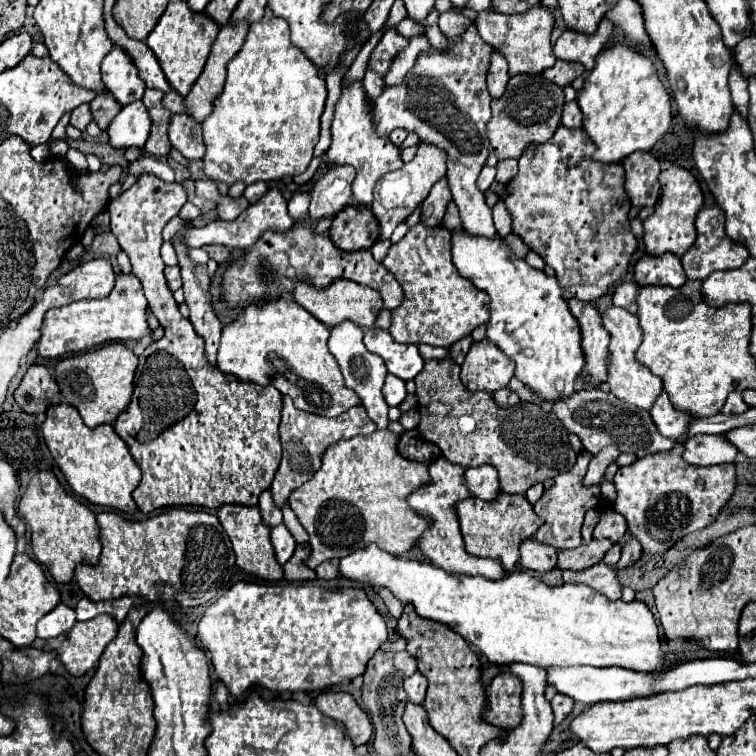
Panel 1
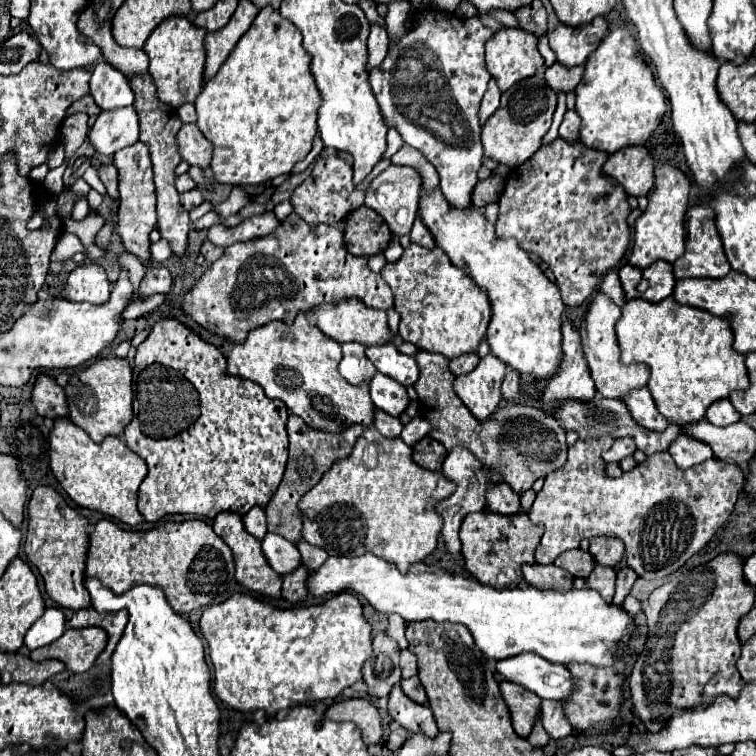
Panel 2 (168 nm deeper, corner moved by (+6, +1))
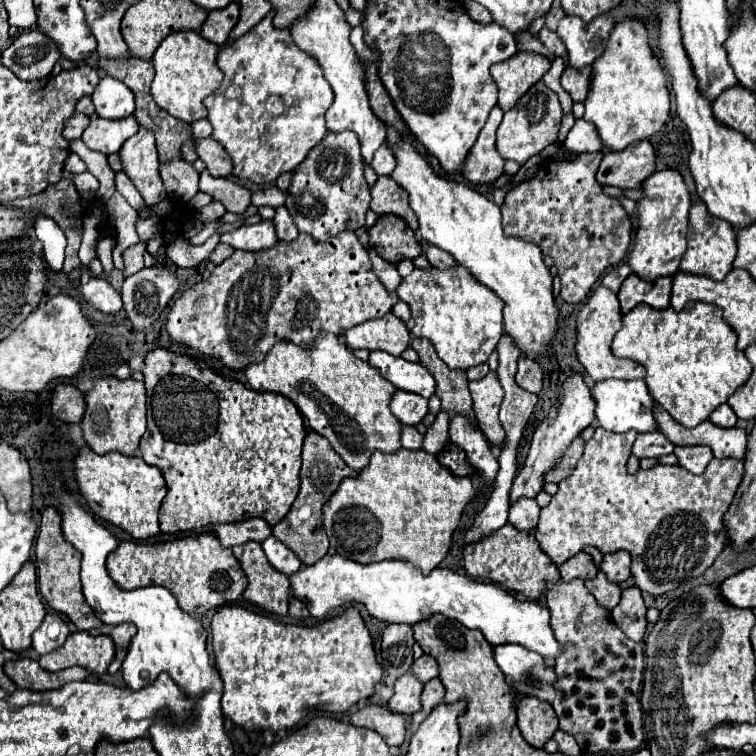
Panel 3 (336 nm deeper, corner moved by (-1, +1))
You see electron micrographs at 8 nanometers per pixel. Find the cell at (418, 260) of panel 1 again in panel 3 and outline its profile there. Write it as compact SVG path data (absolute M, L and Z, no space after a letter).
M455 264L447 270L415 268L413 274L401 280L397 288L399 300L407 302L415 326L413 336L427 338L435 346L439 358L449 368L467 370L481 362L487 362L503 336L503 302L463 266Z

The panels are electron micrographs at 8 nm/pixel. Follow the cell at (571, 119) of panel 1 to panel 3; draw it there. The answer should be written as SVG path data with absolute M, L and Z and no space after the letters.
M583 118L575 120L573 128L569 130L569 134L567 134L565 142L563 142L563 148L571 150L571 152L577 152L577 154L603 150L601 140L597 140L597 130L593 128L593 124L589 124Z

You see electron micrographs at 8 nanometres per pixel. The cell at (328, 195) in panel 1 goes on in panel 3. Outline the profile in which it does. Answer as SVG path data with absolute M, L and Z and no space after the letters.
M353 132L327 134L309 156L297 166L293 182L289 186L285 208L293 216L299 232L311 234L315 240L325 242L337 236L341 230L357 230L365 224L365 212L369 210L371 194L363 178L363 160L359 152L359 140Z

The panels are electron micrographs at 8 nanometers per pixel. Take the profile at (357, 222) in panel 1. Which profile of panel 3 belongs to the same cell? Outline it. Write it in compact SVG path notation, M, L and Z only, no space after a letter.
M385 214L367 230L369 248L375 250L383 260L397 264L403 258L413 260L421 254L421 242L417 234L399 216Z

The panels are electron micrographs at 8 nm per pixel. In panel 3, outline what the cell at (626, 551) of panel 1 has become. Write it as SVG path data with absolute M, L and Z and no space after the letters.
M631 586L623 590L621 602L611 610L611 618L625 632L627 638L641 642L647 632L645 612L647 608L641 598L641 590L637 586Z

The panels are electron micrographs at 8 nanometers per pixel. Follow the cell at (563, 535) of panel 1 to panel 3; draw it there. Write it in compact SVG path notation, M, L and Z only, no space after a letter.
M597 426L593 438L585 444L583 456L581 456L579 464L575 466L573 474L559 482L559 490L557 490L557 494L551 498L549 506L541 508L541 516L539 516L539 522L537 522L537 534L539 534L539 544L541 544L541 548L551 556L551 560L553 560L557 566L563 564L565 560L569 560L571 556L575 556L583 546L589 546L589 544L595 546L595 548L599 548L603 554L615 552L615 550L621 550L621 548L627 550L627 552L631 554L631 558L633 558L633 578L635 578L635 584L637 584L643 592L649 592L649 594L659 596L659 594L665 594L665 592L673 590L679 582L683 582L683 580L687 580L687 578L697 578L697 576L701 576L701 574L713 564L713 560L717 558L717 554L723 550L723 546L725 546L725 542L727 542L727 536L725 536L727 532L725 532L725 524L723 524L723 514L725 514L727 508L731 506L731 502L733 502L733 498L735 498L735 492L737 492L737 486L739 486L739 482L741 482L741 478L743 478L743 462L741 462L741 460L733 460L733 458L723 458L723 460L713 458L713 460L709 462L709 468L707 468L701 476L695 476L695 474L687 472L687 470L685 470L683 466L679 466L679 464L675 464L675 466L663 466L663 464L659 464L659 466L655 466L655 468L637 470L635 474L629 474L625 466L627 466L627 458L631 456L631 446L633 446L635 436L637 436L637 432L617 434L617 432L609 432L609 430Z

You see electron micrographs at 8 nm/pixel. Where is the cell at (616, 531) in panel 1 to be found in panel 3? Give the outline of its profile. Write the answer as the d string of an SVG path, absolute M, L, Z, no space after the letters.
M617 550L613 554L605 554L603 562L601 562L601 570L603 574L611 580L611 582L623 582L631 576L631 556L625 550Z

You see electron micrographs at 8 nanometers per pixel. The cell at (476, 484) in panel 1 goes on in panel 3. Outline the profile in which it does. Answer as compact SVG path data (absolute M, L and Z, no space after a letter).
M519 498L511 504L509 508L509 522L517 528L517 530L531 530L537 524L539 518L539 506L533 498Z

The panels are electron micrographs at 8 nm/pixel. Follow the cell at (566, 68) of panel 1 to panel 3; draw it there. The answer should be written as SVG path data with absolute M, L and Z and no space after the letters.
M567 66L561 74L561 86L571 94L573 102L585 100L587 92L589 92L589 82L591 82L591 66L585 66L581 70Z

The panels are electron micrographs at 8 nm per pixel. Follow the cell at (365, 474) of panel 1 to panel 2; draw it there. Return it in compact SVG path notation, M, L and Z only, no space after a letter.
M372 426L356 440L354 452L338 460L298 502L304 514L302 536L308 544L324 548L330 556L354 558L364 552L376 552L396 564L400 572L408 572L410 564L422 562L436 550L442 530L436 504L452 492L454 482L446 480L440 472L414 464L410 446L400 438L384 438Z

